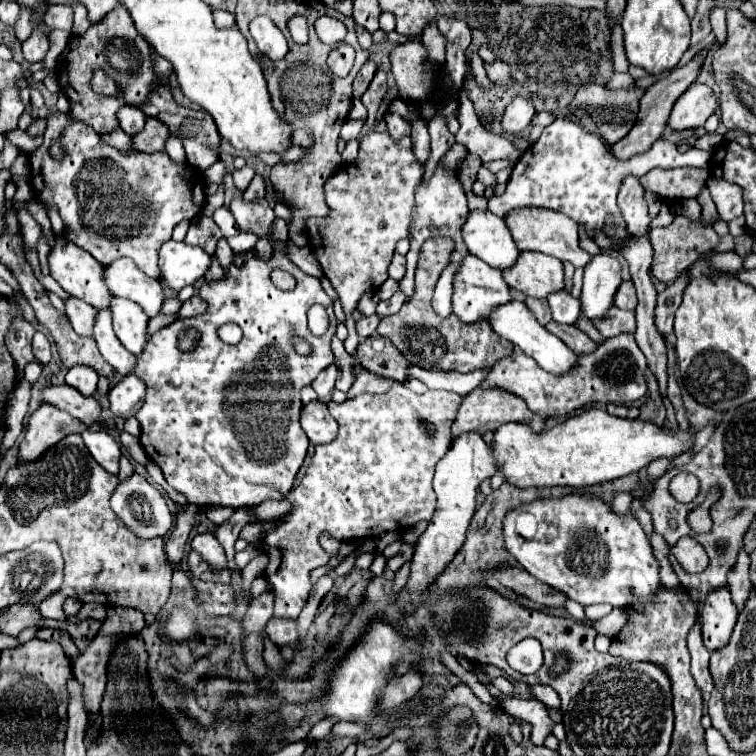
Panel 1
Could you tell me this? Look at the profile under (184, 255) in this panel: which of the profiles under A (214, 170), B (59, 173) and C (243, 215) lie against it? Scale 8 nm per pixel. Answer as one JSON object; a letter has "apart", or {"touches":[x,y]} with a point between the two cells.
{"A":"apart","B":{"touches":[158,256]},"C":"apart"}

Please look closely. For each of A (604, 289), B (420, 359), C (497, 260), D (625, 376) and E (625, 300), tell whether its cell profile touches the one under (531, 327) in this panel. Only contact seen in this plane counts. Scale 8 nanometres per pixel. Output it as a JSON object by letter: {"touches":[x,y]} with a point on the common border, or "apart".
{"A":"apart","B":{"touches":[498,334]},"C":"apart","D":{"touches":[544,368]},"E":"apart"}

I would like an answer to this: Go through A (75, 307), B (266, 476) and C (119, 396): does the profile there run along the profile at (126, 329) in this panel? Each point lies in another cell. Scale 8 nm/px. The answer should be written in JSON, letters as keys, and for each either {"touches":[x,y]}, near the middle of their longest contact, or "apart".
{"A":"apart","B":{"touches":[143,349]},"C":"apart"}

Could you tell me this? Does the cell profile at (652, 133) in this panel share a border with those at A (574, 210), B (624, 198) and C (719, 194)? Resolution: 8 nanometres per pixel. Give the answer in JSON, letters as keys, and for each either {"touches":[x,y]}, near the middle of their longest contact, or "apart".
{"A":{"touches":[632,156]},"B":"apart","C":"apart"}

